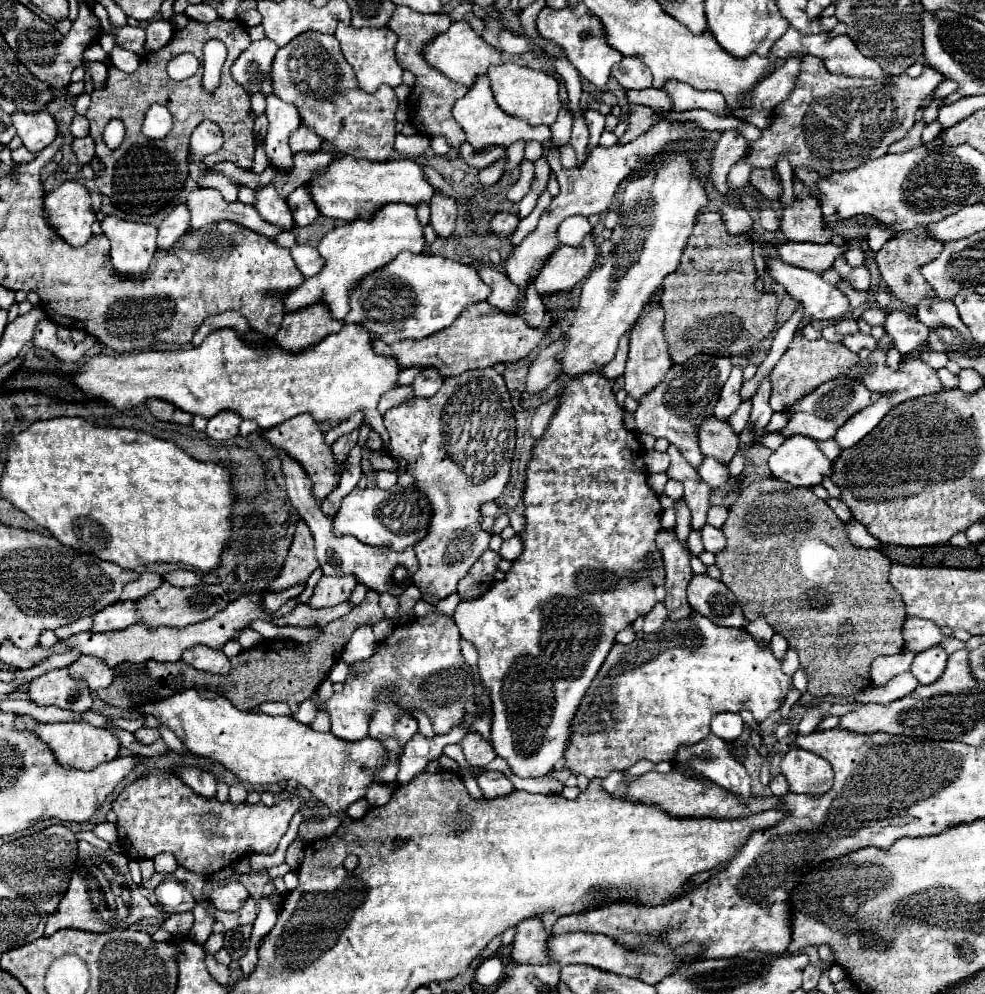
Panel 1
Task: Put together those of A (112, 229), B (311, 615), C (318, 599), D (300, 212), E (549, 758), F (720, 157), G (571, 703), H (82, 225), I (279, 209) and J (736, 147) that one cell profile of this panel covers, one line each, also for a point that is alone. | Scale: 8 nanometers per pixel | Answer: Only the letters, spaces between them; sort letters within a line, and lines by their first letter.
A
B
C
D
E G
F J
H
I

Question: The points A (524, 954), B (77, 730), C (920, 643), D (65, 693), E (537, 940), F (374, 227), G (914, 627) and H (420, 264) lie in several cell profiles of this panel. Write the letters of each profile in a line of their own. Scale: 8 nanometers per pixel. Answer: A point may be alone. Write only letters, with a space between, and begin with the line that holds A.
A E
B
C G
D
F
H

